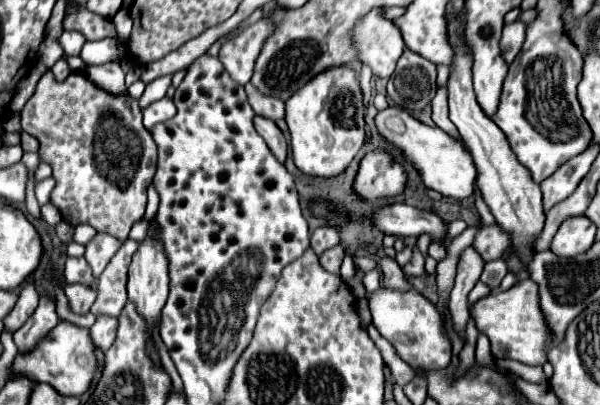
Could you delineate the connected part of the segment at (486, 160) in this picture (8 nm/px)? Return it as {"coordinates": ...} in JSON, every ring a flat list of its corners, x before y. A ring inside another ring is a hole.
{"coordinates":[[459,16,451,18,449,22,449,34,451,34,451,46,455,50,453,56,453,74,449,80,449,118,457,126,463,142,467,144,475,168,477,168,477,188,485,200,485,204,491,208,491,214,495,218,495,224,511,236,511,250,513,254,529,266,531,256,535,256,535,242,539,238,539,230,543,230,545,224,545,212,543,212,543,198,541,188,531,180,529,170,521,166,515,158,515,154,509,148,509,142,505,134,499,130,499,126,483,114,481,106,475,100,473,94,473,82,471,82,471,54,467,48,459,42]]}

